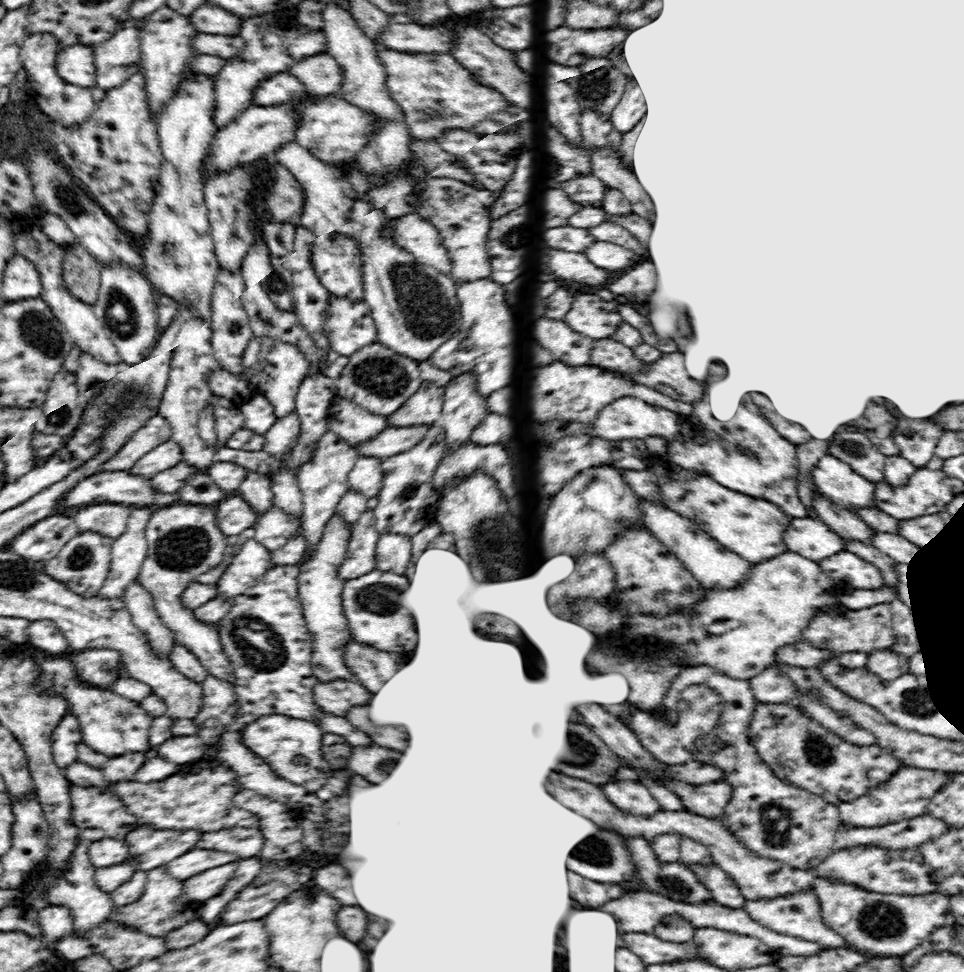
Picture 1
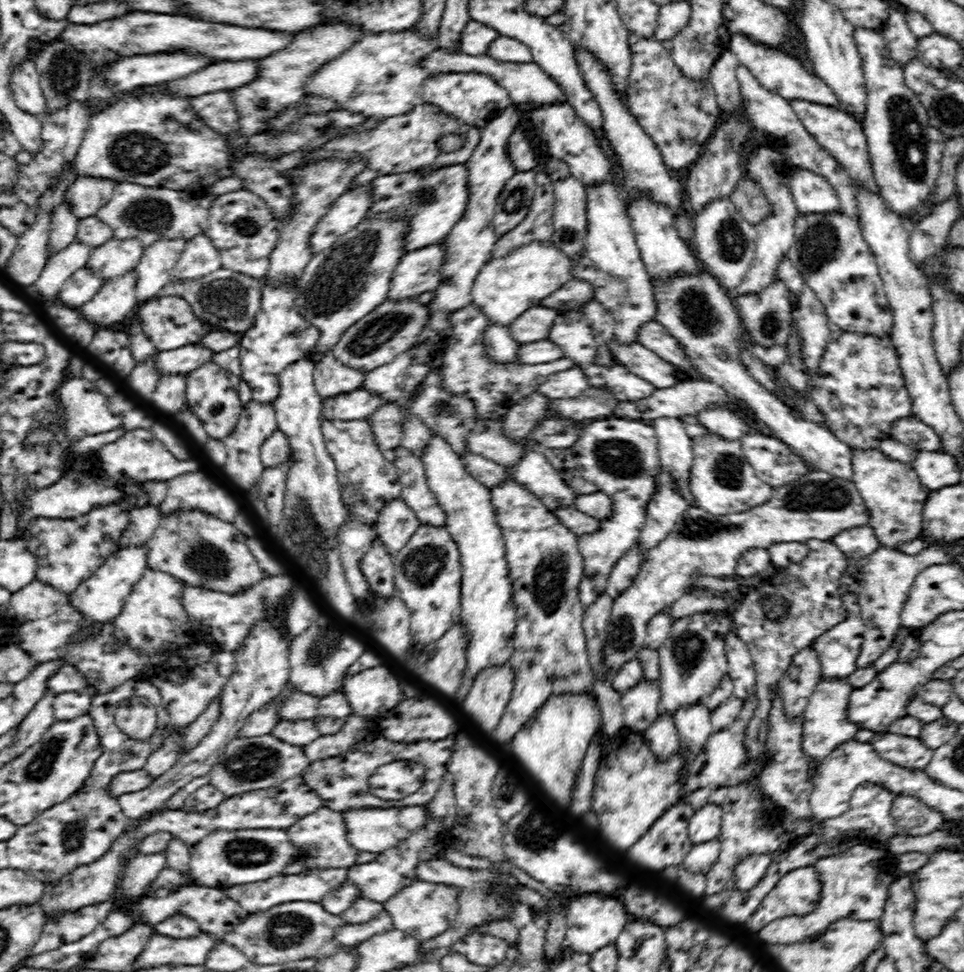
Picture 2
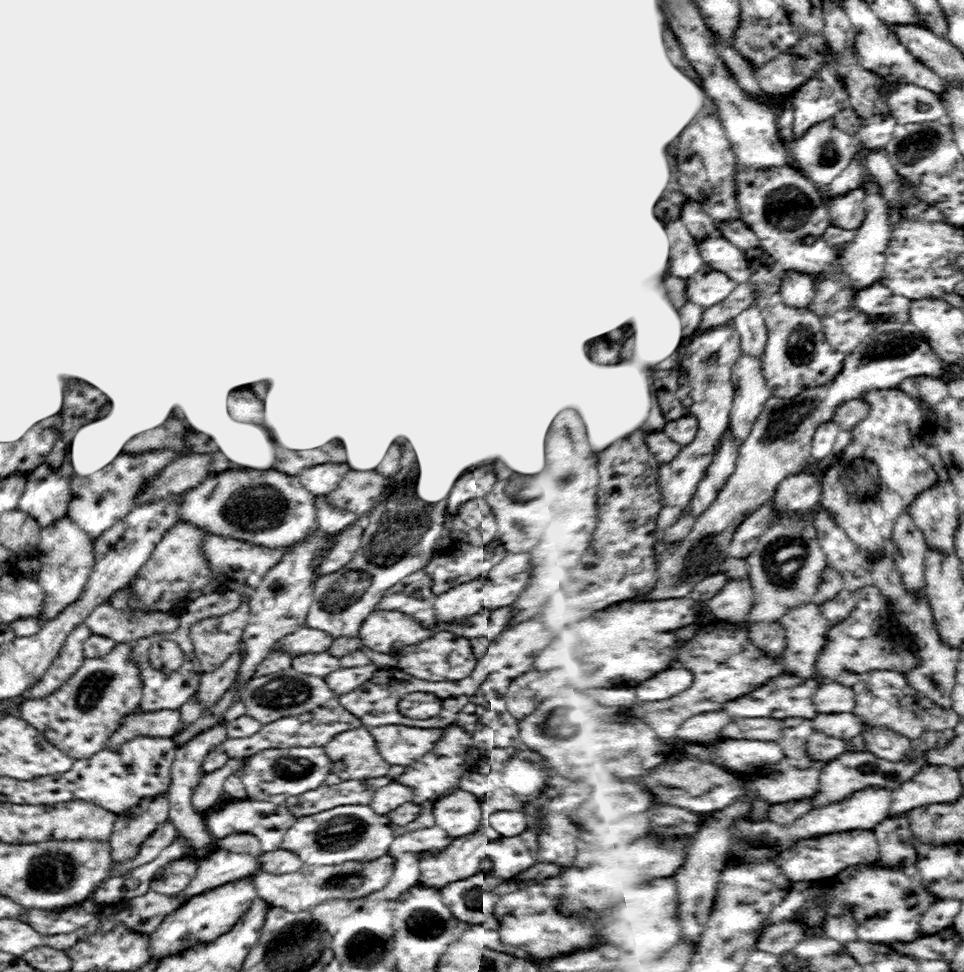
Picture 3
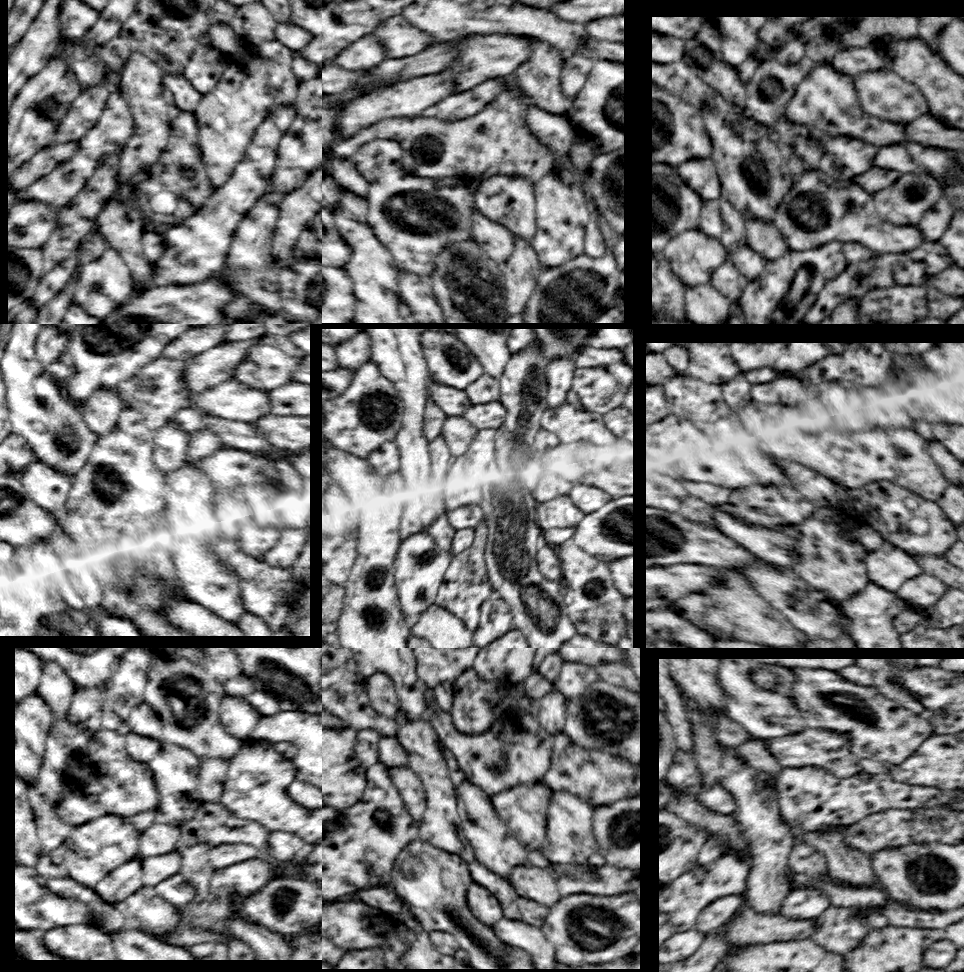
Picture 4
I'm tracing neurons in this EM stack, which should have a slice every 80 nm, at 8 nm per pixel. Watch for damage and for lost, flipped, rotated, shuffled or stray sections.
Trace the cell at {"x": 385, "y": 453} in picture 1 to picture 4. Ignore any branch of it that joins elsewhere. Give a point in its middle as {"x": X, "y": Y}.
{"x": 491, "y": 415}

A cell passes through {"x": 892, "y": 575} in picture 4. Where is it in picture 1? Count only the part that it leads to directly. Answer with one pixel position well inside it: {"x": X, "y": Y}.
{"x": 811, "y": 538}

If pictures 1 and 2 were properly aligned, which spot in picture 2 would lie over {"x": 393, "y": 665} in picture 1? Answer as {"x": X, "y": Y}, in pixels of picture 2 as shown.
{"x": 437, "y": 658}

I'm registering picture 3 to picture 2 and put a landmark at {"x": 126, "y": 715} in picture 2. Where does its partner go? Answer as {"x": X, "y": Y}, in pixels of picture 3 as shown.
{"x": 157, "y": 658}

